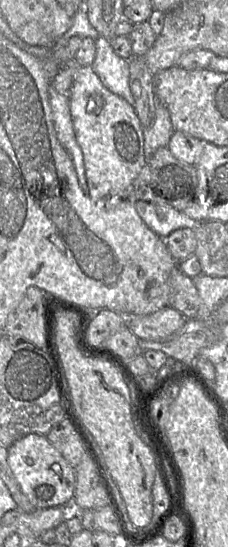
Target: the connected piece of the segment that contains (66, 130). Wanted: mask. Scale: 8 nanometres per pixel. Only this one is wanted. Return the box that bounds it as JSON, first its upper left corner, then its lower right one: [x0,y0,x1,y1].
[48,86,88,194]

